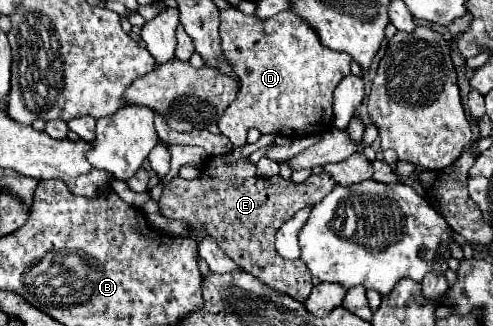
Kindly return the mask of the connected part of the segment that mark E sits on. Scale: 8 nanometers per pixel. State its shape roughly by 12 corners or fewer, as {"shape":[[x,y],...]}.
{"shape":[[247,157],[173,177],[159,207],[193,241],[213,237],[243,271],[305,301],[305,263],[275,233],[335,181],[261,179]]}

